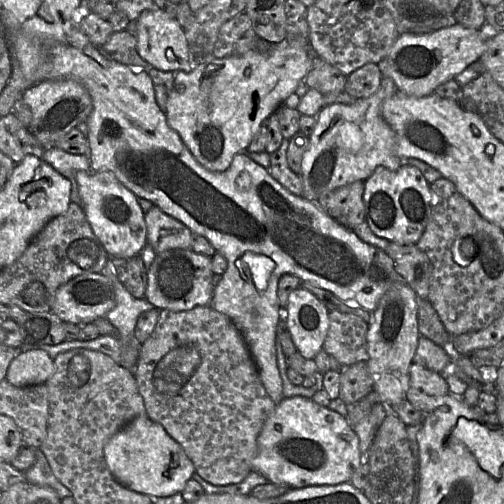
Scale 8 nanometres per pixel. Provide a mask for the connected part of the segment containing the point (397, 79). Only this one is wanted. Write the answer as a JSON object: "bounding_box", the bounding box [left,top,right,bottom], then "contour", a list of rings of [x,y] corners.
{"bounding_box":[378,23,486,97],"contour":[[[458,23],[428,34],[407,32],[397,38],[378,66],[382,76],[391,78],[399,92],[424,97],[435,93],[440,84],[455,79],[456,75],[477,62],[486,49],[486,41],[483,29],[471,29]]]}

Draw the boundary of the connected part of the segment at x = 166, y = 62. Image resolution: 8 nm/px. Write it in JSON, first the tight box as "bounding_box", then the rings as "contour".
{"bounding_box":[136,7,194,73],"contour":[[[155,7],[141,13],[137,20],[136,38],[138,53],[148,63],[148,68],[186,73],[194,70],[184,29],[175,17],[171,17],[163,9]]]}

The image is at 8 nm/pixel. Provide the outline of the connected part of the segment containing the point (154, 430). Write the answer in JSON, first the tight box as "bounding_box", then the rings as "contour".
{"bounding_box":[104,415,195,497],"contour":[[[147,415],[134,418],[104,445],[104,458],[112,476],[123,486],[150,497],[181,493],[195,467],[183,448]]]}

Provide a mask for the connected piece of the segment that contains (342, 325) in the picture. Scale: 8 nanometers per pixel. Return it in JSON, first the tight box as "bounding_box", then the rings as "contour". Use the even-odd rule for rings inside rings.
{"bounding_box":[323,312,369,367],"contour":[[[329,312],[329,330],[323,349],[343,367],[367,363],[369,324],[351,313]]]}

